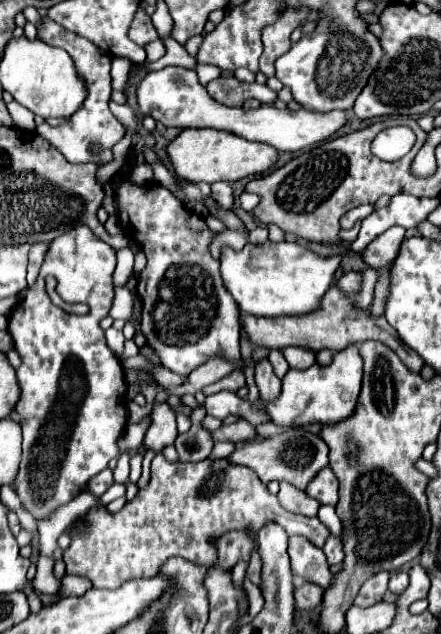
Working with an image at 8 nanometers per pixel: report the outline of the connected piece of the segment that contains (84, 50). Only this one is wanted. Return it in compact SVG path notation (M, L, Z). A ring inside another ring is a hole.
M42 17L40 25L38 25L38 37L48 43L48 45L54 45L54 47L62 47L64 51L68 51L68 55L72 57L72 61L76 63L76 69L80 71L80 77L84 79L84 85L88 87L88 95L80 107L80 111L76 111L76 115L70 117L68 123L62 123L58 127L50 127L50 125L40 125L36 127L36 131L48 139L48 143L52 143L66 159L68 163L108 163L114 159L112 155L112 145L118 143L126 129L122 127L122 123L110 113L108 109L108 101L110 101L110 63L112 63L112 55L108 55L106 51L100 51L94 43L90 43L88 39L84 37L78 37L76 33L70 33L66 31L64 27L60 27L58 23L54 23L52 19L48 17ZM92 143L98 143L102 145L102 151L98 155L92 155L88 151L88 147Z

